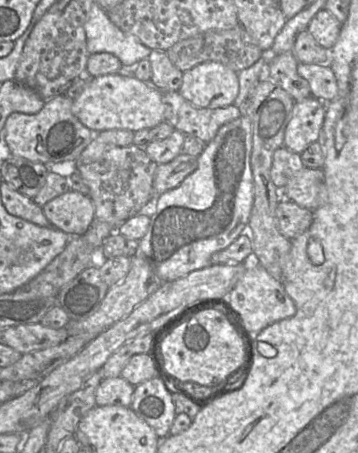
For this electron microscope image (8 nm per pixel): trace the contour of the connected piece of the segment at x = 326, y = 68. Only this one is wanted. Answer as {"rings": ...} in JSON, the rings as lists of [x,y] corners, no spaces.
{"rings":[[[298,64],[297,71],[310,85],[311,95],[325,103],[338,95],[335,74],[328,64]]]}

